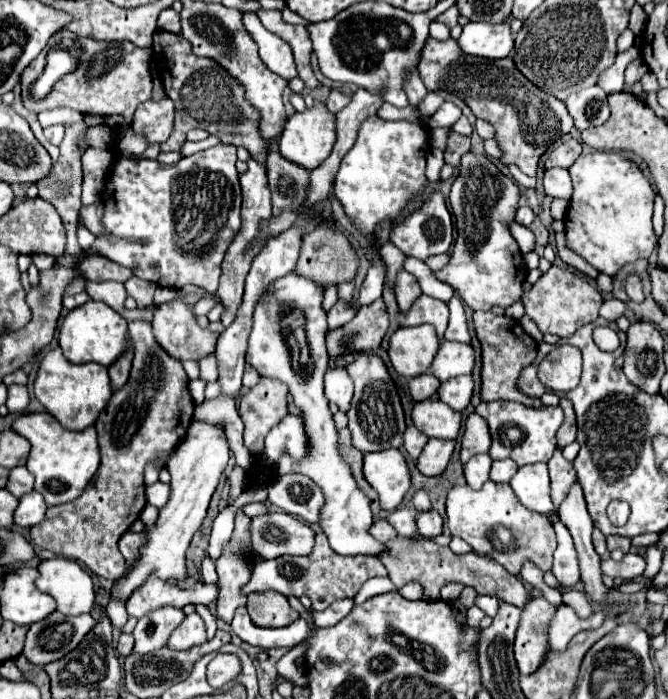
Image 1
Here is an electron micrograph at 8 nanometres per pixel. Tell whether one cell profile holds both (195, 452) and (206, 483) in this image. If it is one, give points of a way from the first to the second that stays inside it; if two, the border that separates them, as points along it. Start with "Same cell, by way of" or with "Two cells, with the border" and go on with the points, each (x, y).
Same cell, by way of (204, 466)

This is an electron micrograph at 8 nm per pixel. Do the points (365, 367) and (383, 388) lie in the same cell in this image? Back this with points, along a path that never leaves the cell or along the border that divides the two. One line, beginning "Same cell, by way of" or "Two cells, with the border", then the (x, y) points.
Same cell, by way of (381, 387)

